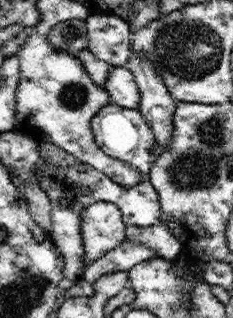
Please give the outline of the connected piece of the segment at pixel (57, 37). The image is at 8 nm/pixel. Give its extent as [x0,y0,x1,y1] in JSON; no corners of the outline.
[47,19,88,55]

